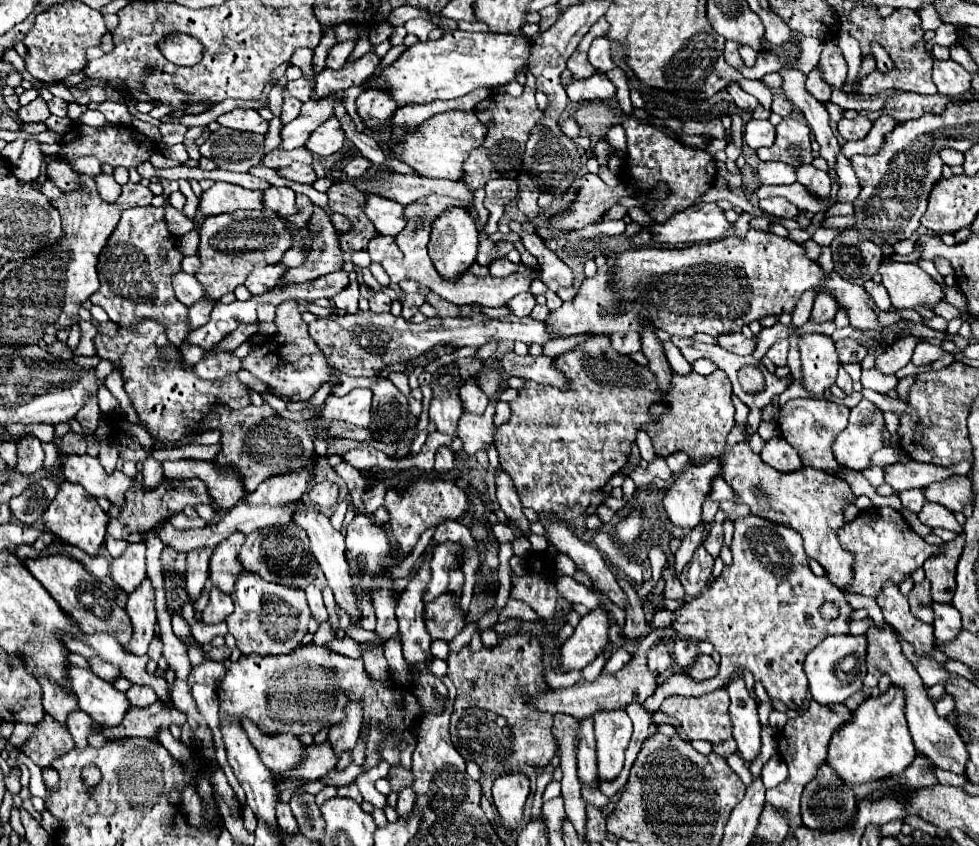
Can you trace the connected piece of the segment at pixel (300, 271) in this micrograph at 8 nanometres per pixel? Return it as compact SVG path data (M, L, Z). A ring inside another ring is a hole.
M313 205L313 215L307 221L307 229L313 239L307 261L297 269L289 269L277 283L279 287L311 283L343 267L343 251L339 249L339 237L325 209Z

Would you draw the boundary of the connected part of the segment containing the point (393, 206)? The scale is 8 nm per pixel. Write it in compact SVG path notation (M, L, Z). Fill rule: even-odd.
M377 195L367 197L363 211L381 235L395 237L407 223L407 219L403 215L403 205L399 205L391 199L385 199L385 197L377 197Z

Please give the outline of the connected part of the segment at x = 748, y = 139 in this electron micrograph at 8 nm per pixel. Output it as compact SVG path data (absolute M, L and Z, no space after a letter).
M759 119L747 121L747 125L745 125L745 143L751 149L771 147L773 141L775 141L775 127L769 121L759 121Z

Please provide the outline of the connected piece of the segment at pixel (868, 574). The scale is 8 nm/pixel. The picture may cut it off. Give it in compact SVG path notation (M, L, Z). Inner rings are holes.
M867 509L865 513L857 515L855 521L845 523L839 529L839 543L845 551L853 555L853 581L851 585L843 587L845 593L859 593L867 597L875 597L881 591L883 581L901 583L905 575L911 575L919 569L927 557L939 551L937 545L927 545L901 517L895 509Z

